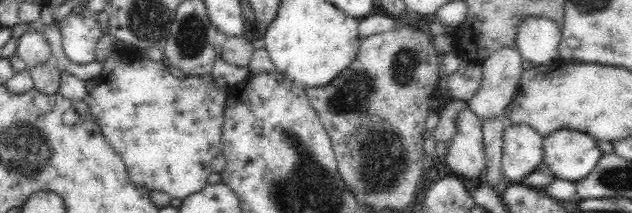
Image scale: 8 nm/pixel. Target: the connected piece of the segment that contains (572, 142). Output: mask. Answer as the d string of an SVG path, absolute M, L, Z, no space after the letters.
M572 129L556 130L542 138L543 163L555 178L579 181L594 170L603 156L596 139Z

